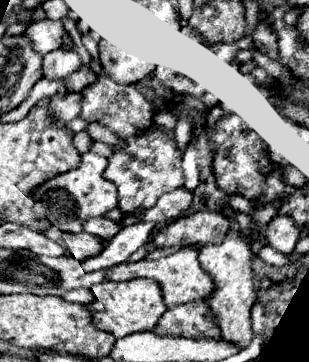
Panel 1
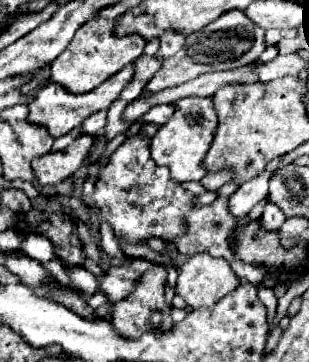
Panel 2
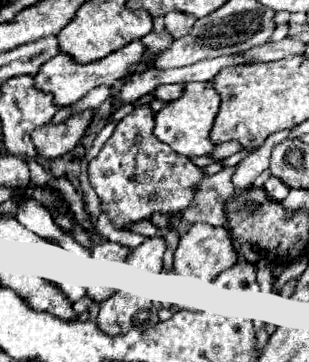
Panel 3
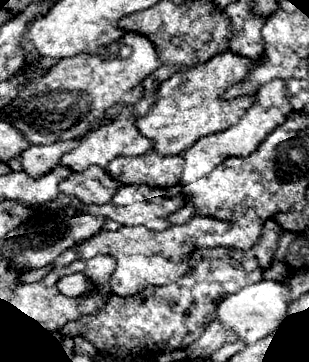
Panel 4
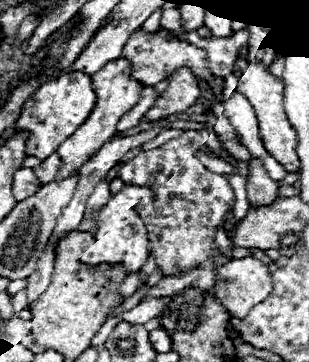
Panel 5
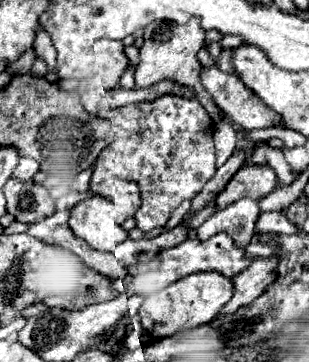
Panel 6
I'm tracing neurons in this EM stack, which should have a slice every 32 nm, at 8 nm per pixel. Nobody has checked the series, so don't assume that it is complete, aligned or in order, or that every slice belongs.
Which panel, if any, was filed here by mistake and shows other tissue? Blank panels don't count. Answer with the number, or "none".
4

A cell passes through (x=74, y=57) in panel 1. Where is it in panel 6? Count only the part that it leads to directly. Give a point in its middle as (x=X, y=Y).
(x=24, y=171)

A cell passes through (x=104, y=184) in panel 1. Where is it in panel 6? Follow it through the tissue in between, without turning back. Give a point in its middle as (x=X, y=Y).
(x=107, y=228)

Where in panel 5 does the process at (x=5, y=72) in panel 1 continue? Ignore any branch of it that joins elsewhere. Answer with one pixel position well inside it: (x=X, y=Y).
(x=129, y=350)

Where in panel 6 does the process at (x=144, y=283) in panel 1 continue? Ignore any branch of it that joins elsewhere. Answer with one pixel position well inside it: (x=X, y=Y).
(x=193, y=300)

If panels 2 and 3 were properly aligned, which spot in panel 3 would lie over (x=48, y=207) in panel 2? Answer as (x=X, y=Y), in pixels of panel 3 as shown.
(x=46, y=180)

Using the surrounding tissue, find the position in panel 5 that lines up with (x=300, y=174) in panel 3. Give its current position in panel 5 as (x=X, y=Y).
(x=143, y=358)

